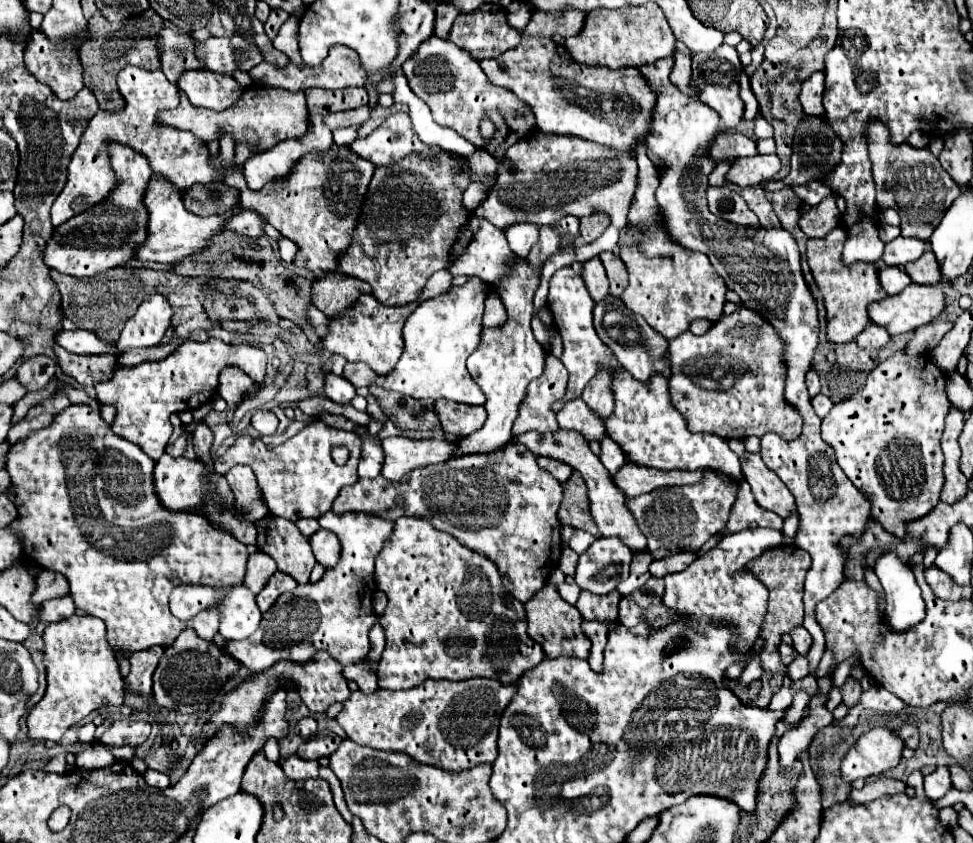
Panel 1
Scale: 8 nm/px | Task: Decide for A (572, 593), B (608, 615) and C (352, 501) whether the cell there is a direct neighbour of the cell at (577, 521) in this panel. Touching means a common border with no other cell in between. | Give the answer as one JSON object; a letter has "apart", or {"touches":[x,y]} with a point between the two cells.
{"A":"apart","B":"apart","C":{"touches":[559,506]}}

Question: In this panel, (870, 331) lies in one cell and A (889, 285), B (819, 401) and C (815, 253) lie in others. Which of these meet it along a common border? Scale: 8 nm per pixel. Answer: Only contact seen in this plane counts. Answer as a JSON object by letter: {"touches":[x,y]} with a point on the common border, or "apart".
{"A":"apart","B":"apart","C":{"touches":[861,331]}}

